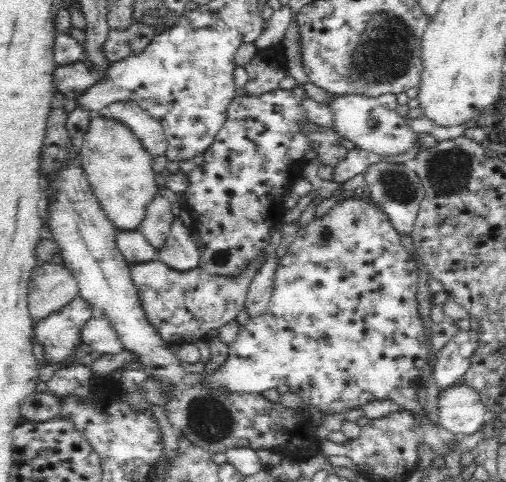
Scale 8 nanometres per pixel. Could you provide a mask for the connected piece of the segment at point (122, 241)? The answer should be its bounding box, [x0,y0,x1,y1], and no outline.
[115,230,157,263]

